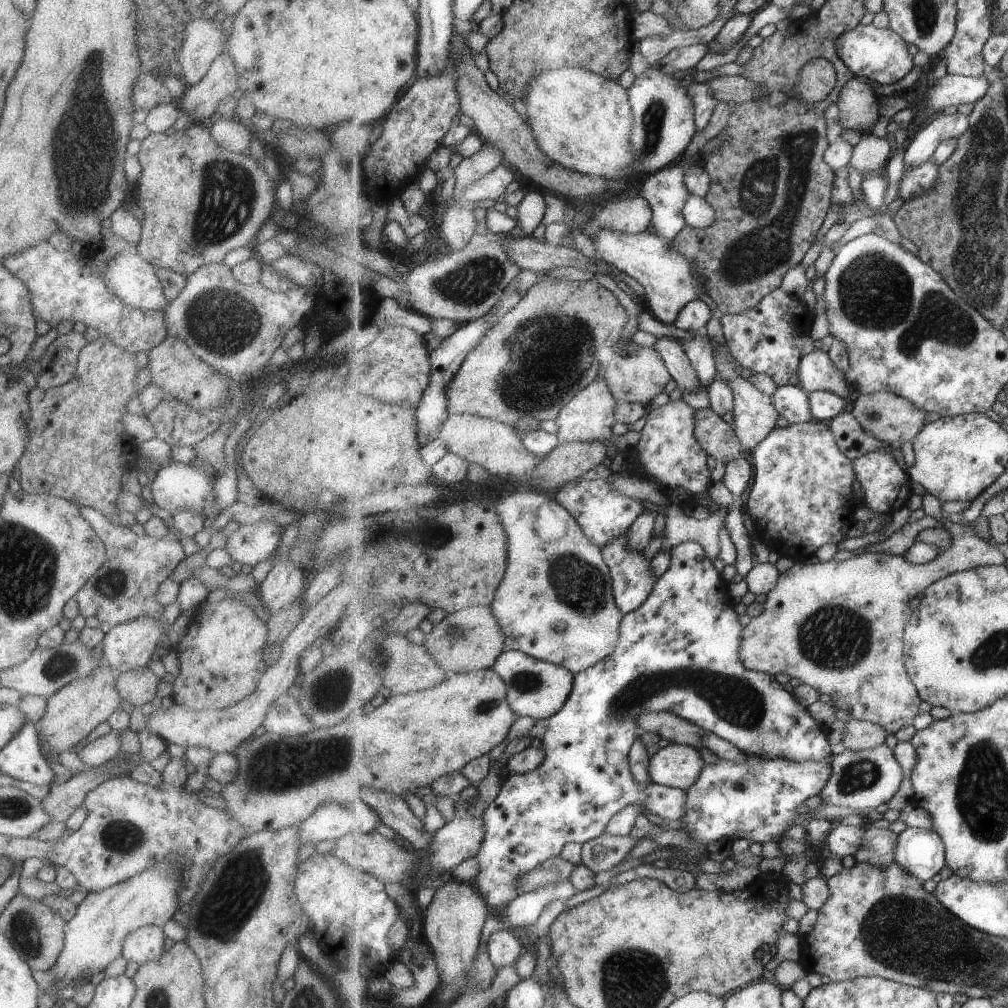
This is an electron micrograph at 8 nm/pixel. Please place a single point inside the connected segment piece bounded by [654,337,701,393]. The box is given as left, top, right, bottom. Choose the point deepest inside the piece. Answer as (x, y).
(681, 365)

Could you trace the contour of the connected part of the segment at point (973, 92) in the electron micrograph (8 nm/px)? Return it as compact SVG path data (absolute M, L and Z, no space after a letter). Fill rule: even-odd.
M949 73L931 88L931 105L937 106L936 111L944 110L946 106L962 106L967 102L977 103L991 89L988 73L981 77L955 75Z

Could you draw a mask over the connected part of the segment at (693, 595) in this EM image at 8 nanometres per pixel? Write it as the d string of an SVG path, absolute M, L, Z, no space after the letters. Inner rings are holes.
M686 541L682 544L675 546L672 550L673 561L671 567L666 574L660 576L658 584L650 598L638 610L629 612L623 620L622 634L620 637L619 645L616 647L616 652L611 654L610 657L605 658L598 665L593 666L591 669L576 675L575 689L572 692L567 705L554 716L547 719L536 720L534 717L520 717L515 726L511 730L509 737L504 742L505 747L508 743L516 739L524 737L540 738L545 745L547 752L546 760L543 765L534 772L521 775L512 774L506 781L498 797L487 808L484 813L486 821L486 840L483 842L482 850L477 856L483 871L477 878L476 886L478 890L488 899L491 906L491 912L504 910L510 906L516 898L521 894L519 888L521 887L521 880L531 871L537 869L537 866L543 865L547 860L554 857L559 857L562 854L563 848L568 843L582 843L586 844L589 840L597 839L606 833L608 825L612 819L622 812L630 804L637 804L644 806L653 814L658 814L665 820L681 820L683 816L689 811L687 804L689 801L689 794L687 790L681 788L674 788L668 785L659 785L654 783L650 787L642 787L641 783L637 781L631 767L631 750L637 741L637 738L642 734L639 730L639 716L648 711L668 711L687 718L690 722L702 725L708 732L716 733L719 737L725 738L733 742L739 749L742 749L749 756L760 756L768 759L790 759L791 761L806 762L806 761L825 761L832 752L832 744L828 738L828 728L824 727L821 722L818 722L814 715L810 712L809 707L805 707L796 697L794 692L790 693L784 684L776 678L776 675L768 674L767 672L755 671L749 669L747 664L741 657L743 650L743 638L745 627L740 622L740 613L734 610L728 604L720 604L720 602L730 602L730 594L728 593L729 583L722 578L722 573L718 572L718 568L714 566L714 561L707 554L704 545L698 541Z

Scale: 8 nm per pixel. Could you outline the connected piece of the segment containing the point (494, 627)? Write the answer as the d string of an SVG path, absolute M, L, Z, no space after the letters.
M477 606L449 614L428 634L424 644L448 675L471 673L495 666L507 650L507 634L492 606Z

